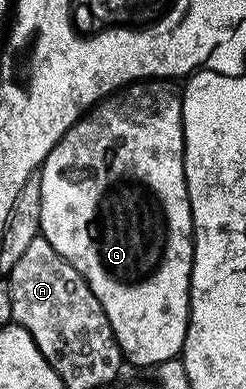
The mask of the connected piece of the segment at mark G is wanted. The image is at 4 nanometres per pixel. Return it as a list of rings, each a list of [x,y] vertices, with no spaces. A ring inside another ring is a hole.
[[[146,79],[144,81],[135,81],[123,89],[118,89],[115,93],[110,93],[105,100],[98,101],[84,117],[81,117],[66,131],[63,139],[59,139],[59,143],[47,155],[47,159],[41,164],[39,170],[41,190],[43,191],[40,236],[45,237],[47,243],[51,243],[51,247],[55,247],[55,251],[59,251],[59,255],[63,255],[63,259],[67,259],[67,263],[71,263],[71,267],[75,267],[75,271],[79,271],[79,275],[83,275],[83,279],[91,287],[91,291],[95,291],[95,299],[99,299],[99,303],[103,303],[103,311],[107,311],[107,319],[111,323],[111,331],[115,335],[117,346],[121,349],[122,358],[128,364],[130,361],[133,365],[150,365],[150,367],[159,366],[167,359],[178,356],[184,350],[185,332],[189,326],[189,280],[191,279],[191,271],[193,270],[193,216],[191,215],[191,203],[189,202],[189,192],[187,191],[187,183],[185,182],[185,132],[183,131],[181,93],[178,90],[173,90],[173,85],[174,82],[169,79]]]

